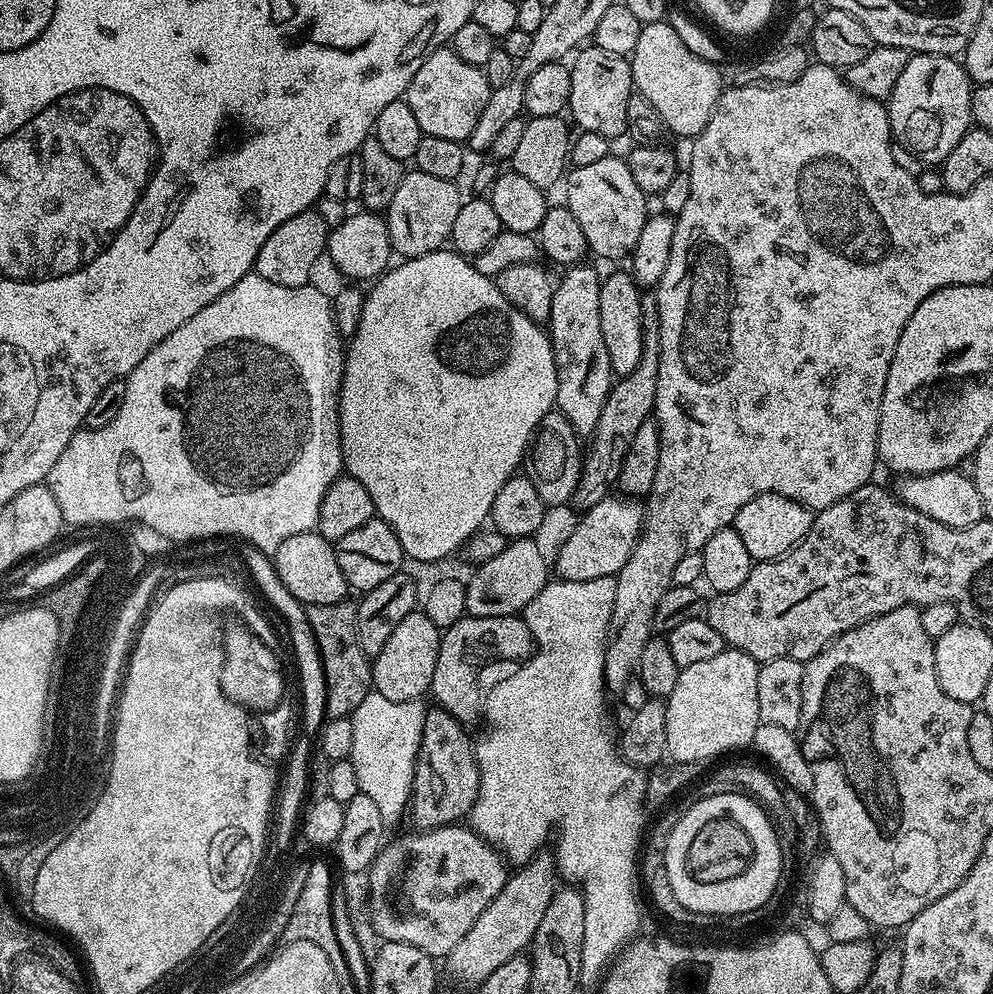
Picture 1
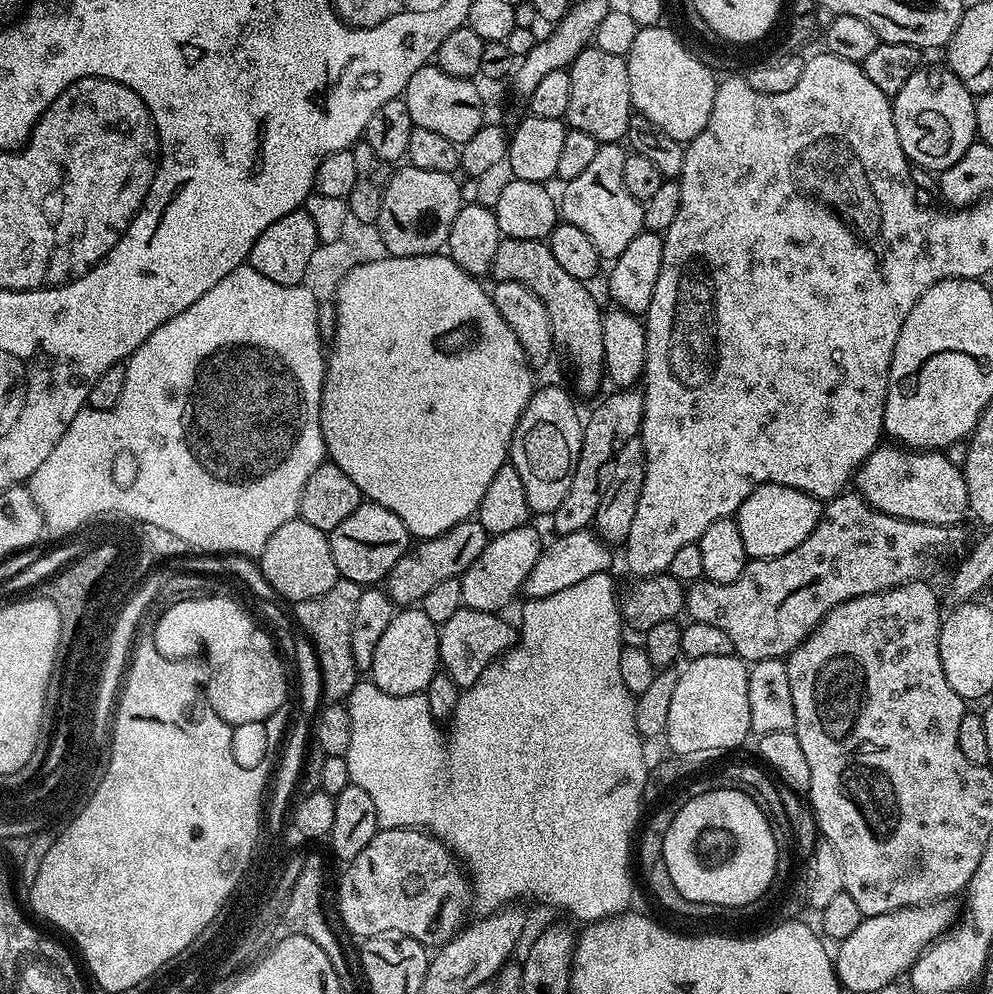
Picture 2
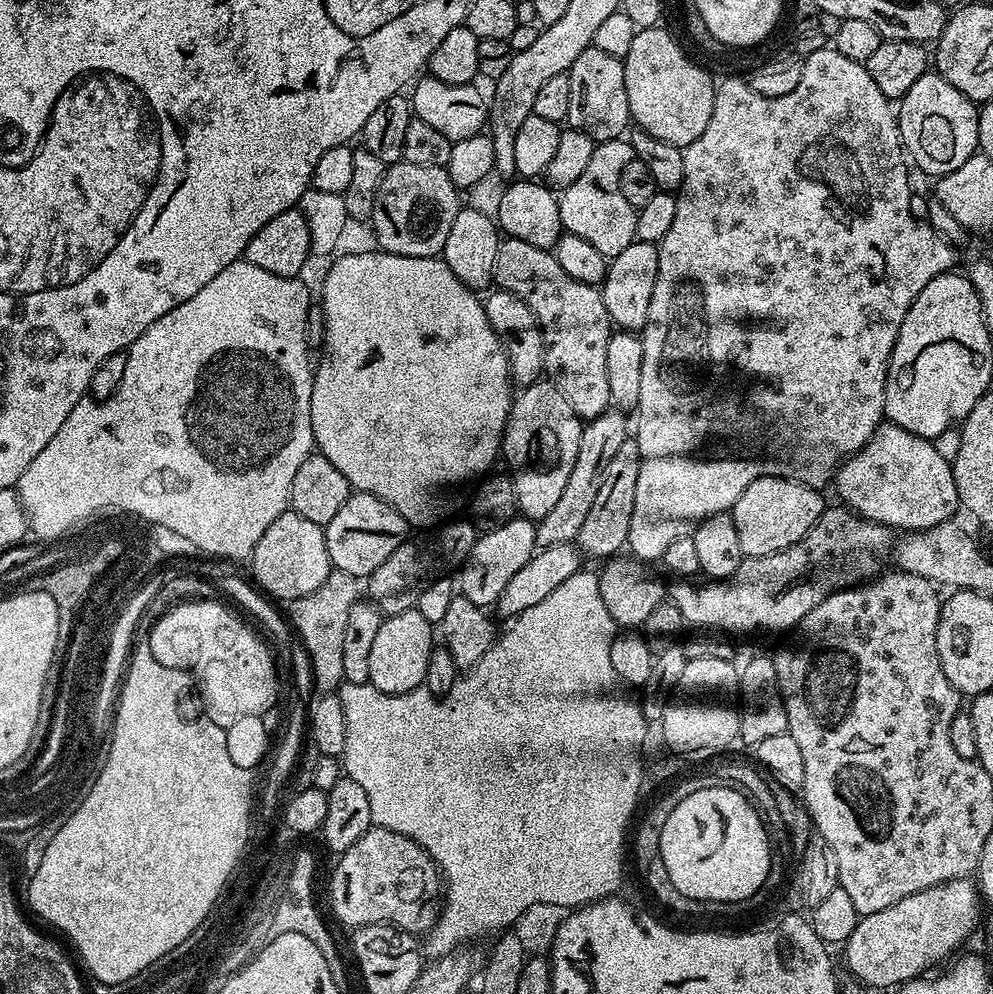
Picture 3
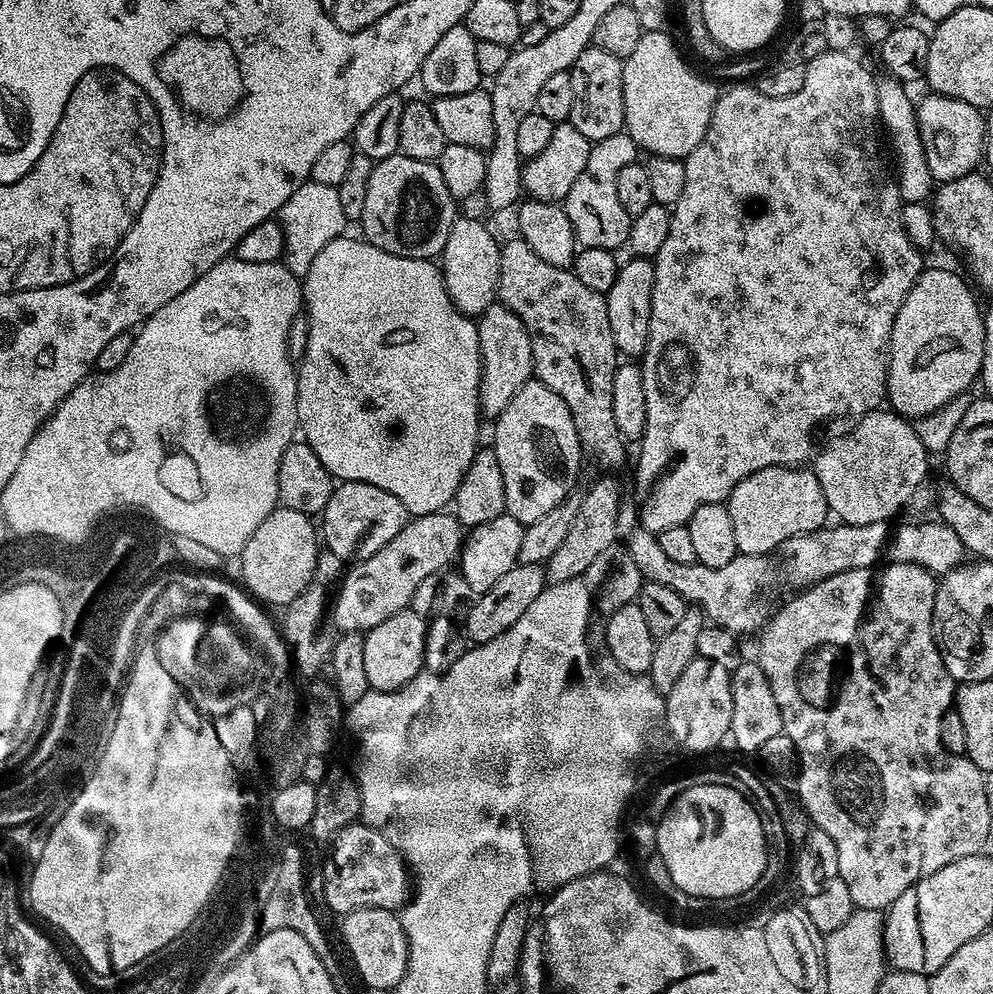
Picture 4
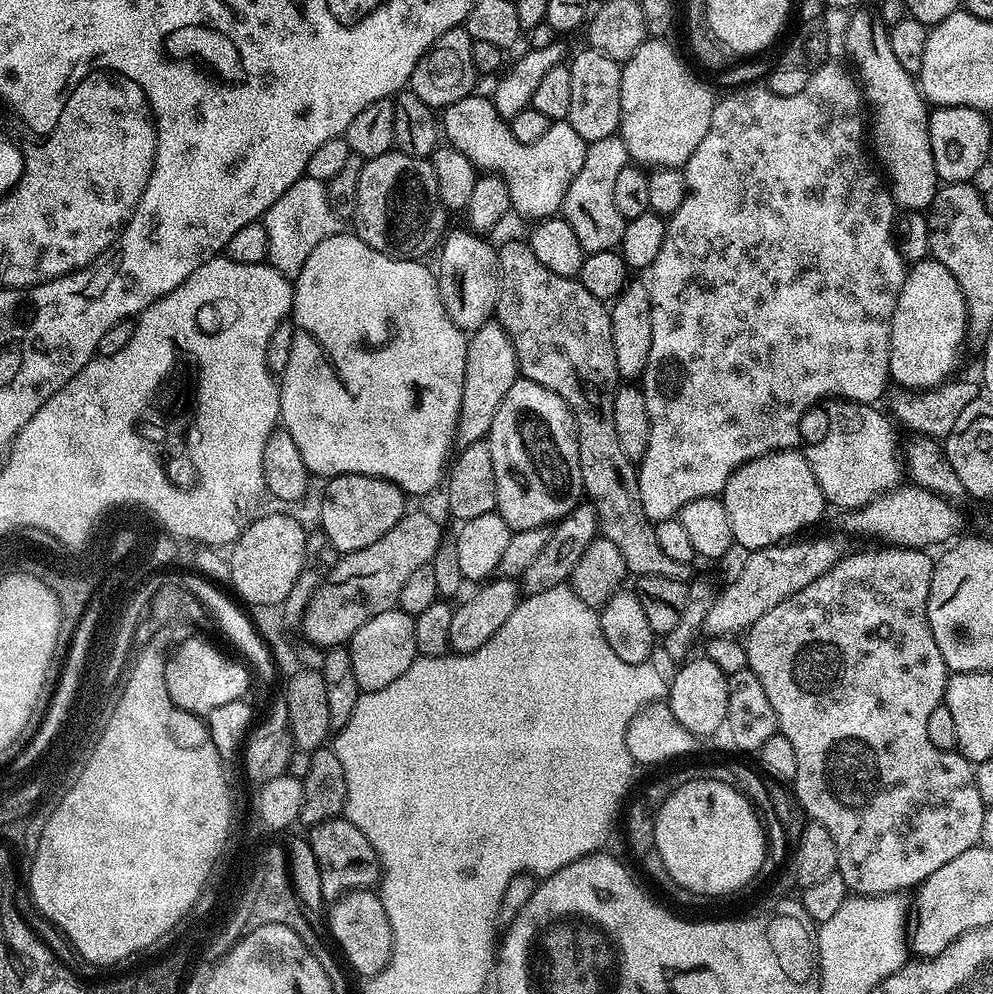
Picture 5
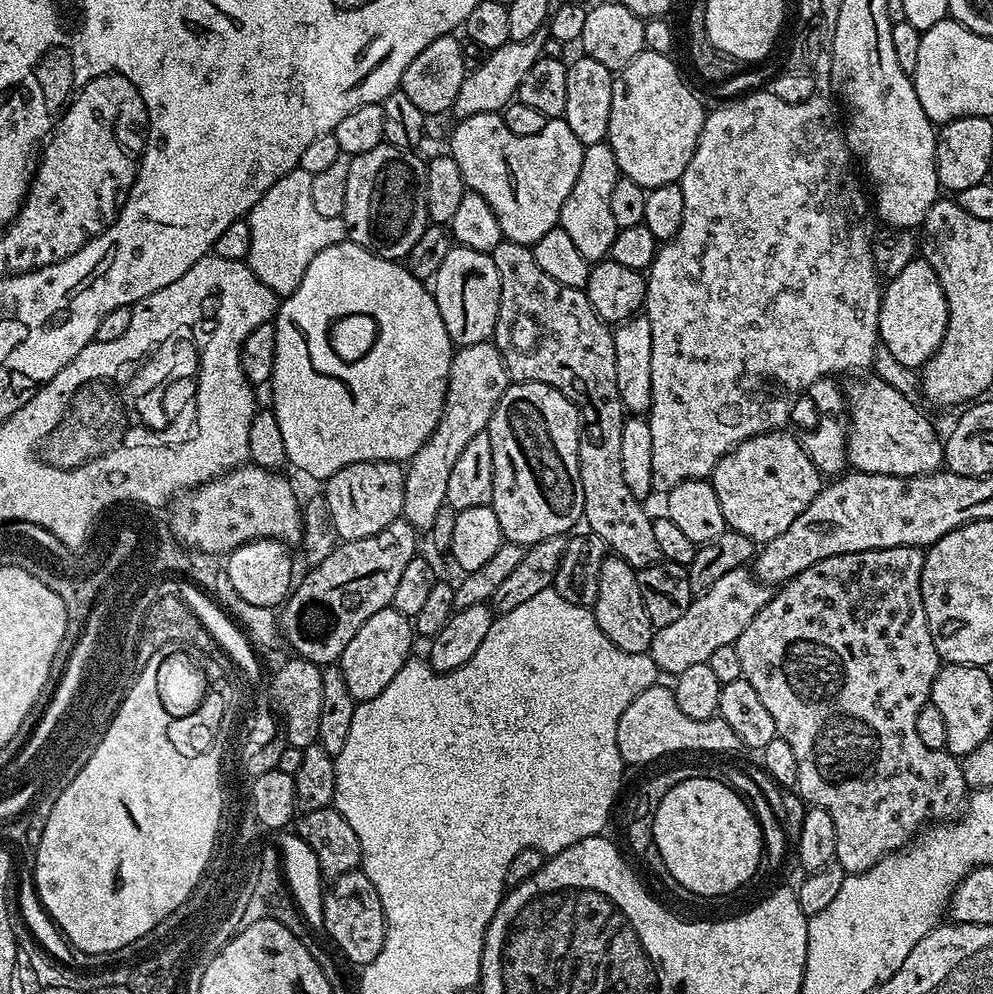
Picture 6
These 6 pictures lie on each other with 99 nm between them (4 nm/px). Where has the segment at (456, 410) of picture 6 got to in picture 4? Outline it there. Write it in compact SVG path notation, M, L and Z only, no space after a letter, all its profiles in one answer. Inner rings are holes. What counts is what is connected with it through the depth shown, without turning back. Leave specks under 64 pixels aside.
M499 302L486 306L484 313L478 317L476 329L481 362L480 411L485 421L492 422L502 414L502 410L506 410L506 406L510 406L510 398L518 394L520 387L533 379L530 338L518 314Z

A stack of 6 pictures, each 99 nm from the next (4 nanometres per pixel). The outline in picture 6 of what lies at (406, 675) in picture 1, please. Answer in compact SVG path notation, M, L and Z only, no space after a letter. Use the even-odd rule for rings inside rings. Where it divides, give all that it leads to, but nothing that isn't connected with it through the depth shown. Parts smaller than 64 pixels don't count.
M389 606L366 618L358 634L354 634L346 650L342 650L338 661L344 685L346 690L350 690L352 699L359 702L382 694L382 690L386 690L386 685L394 679L394 674L398 674L398 670L402 670L404 663L413 655L412 640L414 641L413 621L403 616L397 608Z

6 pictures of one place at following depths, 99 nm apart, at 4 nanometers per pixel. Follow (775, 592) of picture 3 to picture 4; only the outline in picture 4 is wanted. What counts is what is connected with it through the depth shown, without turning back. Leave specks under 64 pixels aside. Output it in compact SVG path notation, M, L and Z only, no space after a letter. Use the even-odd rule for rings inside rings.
M628 502L621 503L618 510L616 535L630 554L630 558L634 558L645 581L670 587L689 605L699 608L715 627L725 628L737 634L743 634L743 632L756 634L768 623L774 604L768 601L766 592L776 576L778 578L778 568L777 565L776 568L772 565L771 555L741 556L737 554L733 560L726 562L726 566L717 568L697 563L682 566L682 562L670 562L662 546L658 546L657 533L646 531L640 522L637 505L628 504Z

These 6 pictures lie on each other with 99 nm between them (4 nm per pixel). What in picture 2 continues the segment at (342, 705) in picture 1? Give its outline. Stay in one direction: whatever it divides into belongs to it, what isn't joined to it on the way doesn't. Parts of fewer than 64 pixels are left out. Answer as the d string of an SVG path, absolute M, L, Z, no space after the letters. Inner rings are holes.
M338 578L326 594L318 598L295 601L296 620L300 623L303 635L312 644L320 663L320 690L323 699L329 704L347 701L349 694L358 683L358 669L354 662L354 650L350 647L350 630L354 630L354 609L358 598L362 598L364 588L358 582Z

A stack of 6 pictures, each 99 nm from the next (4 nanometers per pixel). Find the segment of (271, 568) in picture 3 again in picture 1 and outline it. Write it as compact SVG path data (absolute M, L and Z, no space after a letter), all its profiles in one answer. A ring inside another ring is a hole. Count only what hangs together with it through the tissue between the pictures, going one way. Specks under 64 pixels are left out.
M313 530L294 534L294 538L286 538L282 546L274 553L274 563L278 570L278 578L282 578L282 586L294 594L301 604L333 604L345 599L350 589L342 574L342 566L338 566L338 558L333 541L322 538Z

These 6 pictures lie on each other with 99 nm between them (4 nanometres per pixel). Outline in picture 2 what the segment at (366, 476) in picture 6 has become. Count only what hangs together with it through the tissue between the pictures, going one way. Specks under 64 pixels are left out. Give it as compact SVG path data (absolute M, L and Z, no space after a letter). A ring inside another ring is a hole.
M361 502L350 518L334 526L334 530L328 533L328 541L337 573L343 579L362 586L379 585L387 577L388 571L410 551L410 537L402 518L386 510L386 506L371 502Z

